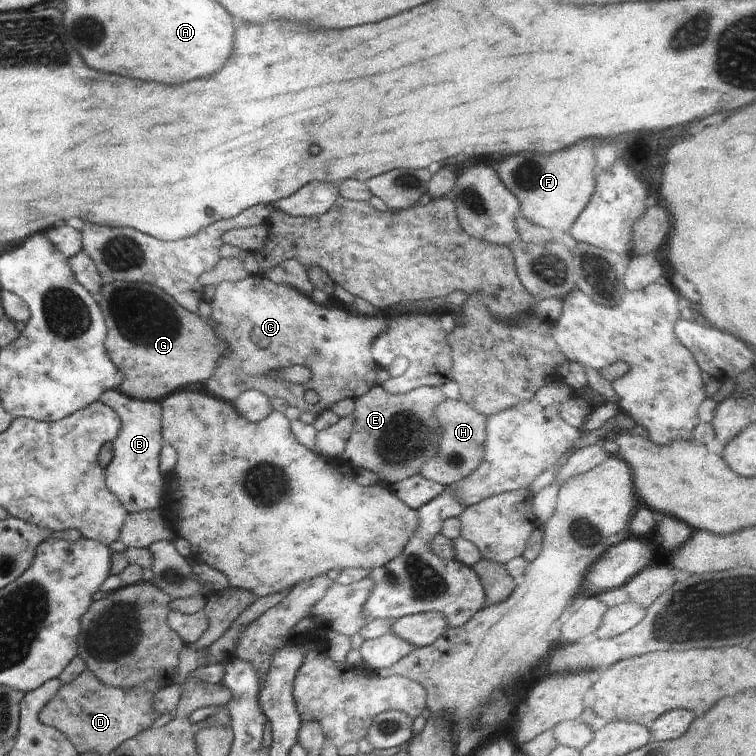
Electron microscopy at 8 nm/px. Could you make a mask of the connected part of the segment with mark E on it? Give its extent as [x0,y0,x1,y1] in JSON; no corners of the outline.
[341,386,446,487]

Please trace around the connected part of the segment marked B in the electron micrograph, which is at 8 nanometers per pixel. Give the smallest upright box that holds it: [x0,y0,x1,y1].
[100,390,166,513]

